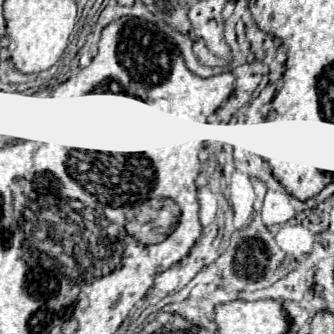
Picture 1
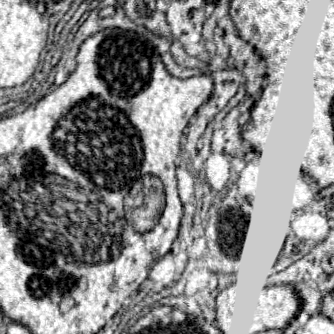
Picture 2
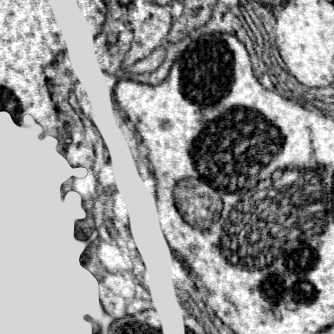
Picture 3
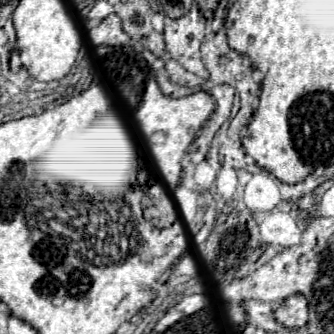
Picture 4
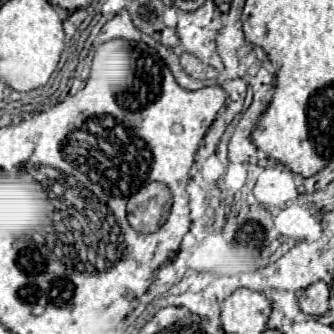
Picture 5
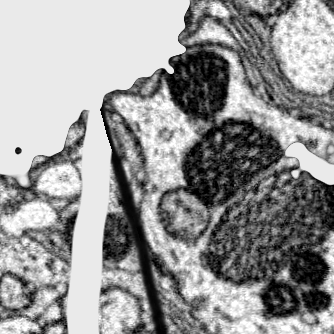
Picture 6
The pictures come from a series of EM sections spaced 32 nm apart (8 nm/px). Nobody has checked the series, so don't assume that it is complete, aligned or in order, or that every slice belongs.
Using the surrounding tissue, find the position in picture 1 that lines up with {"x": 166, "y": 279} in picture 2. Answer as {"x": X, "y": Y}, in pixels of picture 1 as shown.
{"x": 168, "y": 287}

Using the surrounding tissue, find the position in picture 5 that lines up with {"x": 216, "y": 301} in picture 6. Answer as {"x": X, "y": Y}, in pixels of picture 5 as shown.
{"x": 112, "y": 293}

